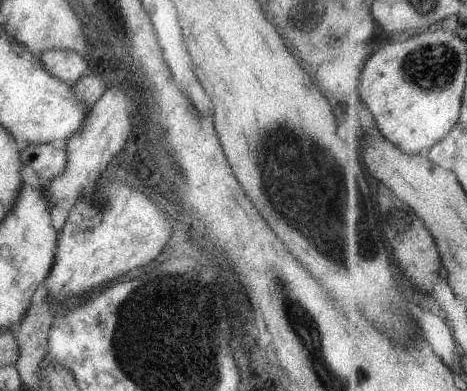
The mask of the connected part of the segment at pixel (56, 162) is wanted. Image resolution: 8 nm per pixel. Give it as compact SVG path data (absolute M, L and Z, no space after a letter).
M63 143L27 144L19 154L22 164L30 166L44 184L59 176L67 164Z

